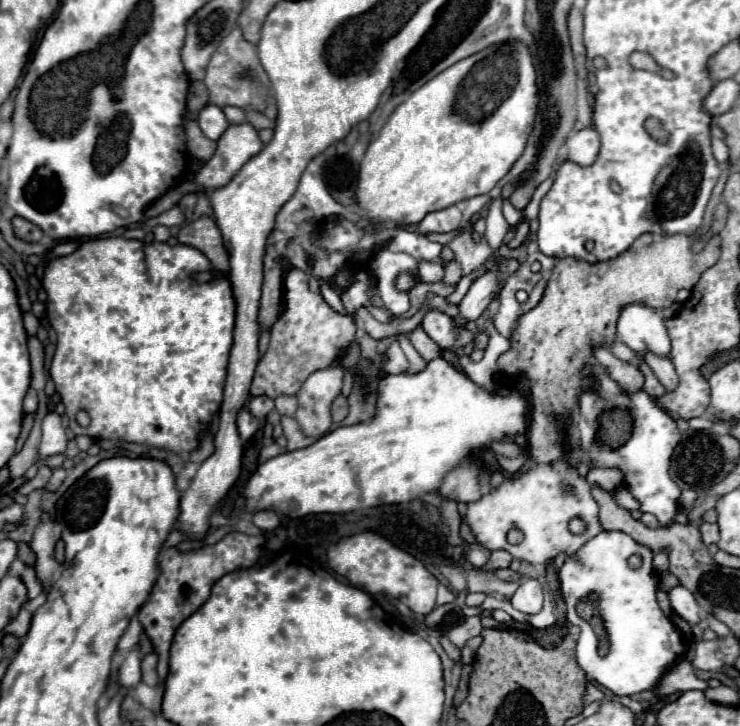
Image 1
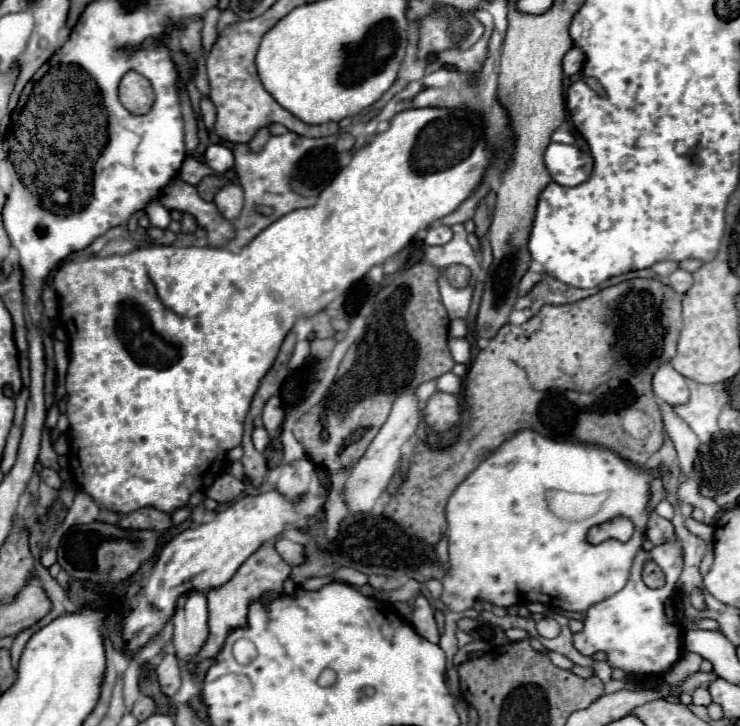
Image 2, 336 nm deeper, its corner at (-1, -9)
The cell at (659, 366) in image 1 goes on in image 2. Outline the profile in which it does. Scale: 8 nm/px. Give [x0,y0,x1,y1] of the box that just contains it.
[660,402,698,474]

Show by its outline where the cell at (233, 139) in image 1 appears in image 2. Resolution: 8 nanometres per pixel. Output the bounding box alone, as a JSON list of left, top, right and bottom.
[214,182,244,220]

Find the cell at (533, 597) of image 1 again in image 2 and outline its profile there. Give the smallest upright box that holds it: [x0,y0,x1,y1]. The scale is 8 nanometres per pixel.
[536,618,560,638]

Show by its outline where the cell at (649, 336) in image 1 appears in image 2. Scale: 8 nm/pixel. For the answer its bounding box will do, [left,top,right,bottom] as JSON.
[652,362,690,406]

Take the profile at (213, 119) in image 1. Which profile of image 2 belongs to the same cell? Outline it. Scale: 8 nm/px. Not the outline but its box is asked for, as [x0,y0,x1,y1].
[204,144,234,174]

